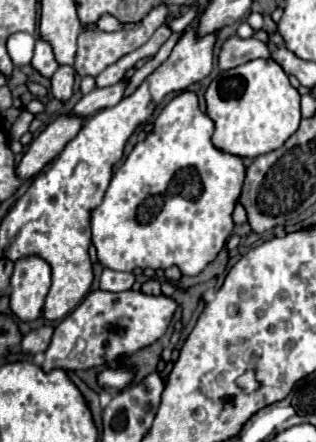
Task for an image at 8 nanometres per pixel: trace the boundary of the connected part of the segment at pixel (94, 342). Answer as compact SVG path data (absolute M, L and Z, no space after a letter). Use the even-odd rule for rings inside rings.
M103 290L89 292L85 300L55 328L53 340L45 352L45 362L41 368L45 368L45 372L55 368L87 370L103 368L117 360L123 360L123 356L127 358L159 340L165 334L175 308L177 304L171 298L147 296L135 290L125 290L117 294ZM77 340L85 340L85 350L71 358Z

